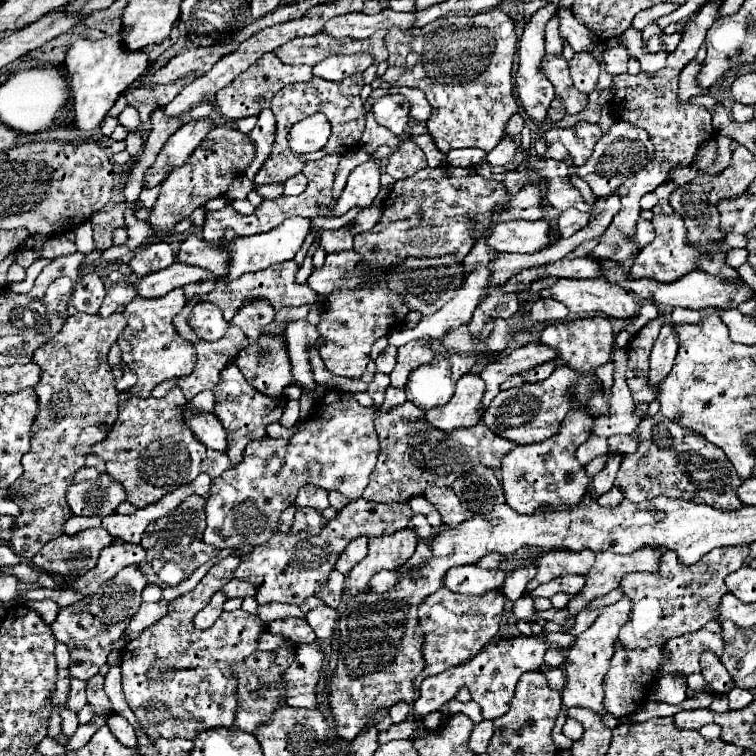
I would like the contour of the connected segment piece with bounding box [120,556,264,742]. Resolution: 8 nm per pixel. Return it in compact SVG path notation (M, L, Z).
M228 556L214 564L210 572L198 582L198 586L184 594L178 596L170 602L170 610L164 618L160 618L154 626L144 630L136 640L128 642L122 650L122 688L128 706L138 718L140 728L144 734L154 742L158 738L190 738L198 736L200 732L216 726L230 728L234 724L236 716L236 678L230 674L230 668L250 656L258 648L258 636L264 630L264 622L248 612L222 612L222 616L214 622L212 628L208 630L198 630L194 628L194 614L204 608L210 598L234 578L234 572L240 564L240 556Z

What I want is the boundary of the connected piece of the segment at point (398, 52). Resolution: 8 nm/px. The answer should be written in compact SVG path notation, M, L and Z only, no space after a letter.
M494 8L472 16L446 16L420 30L392 28L386 34L386 48L390 52L388 70L382 76L390 86L412 86L426 92L432 106L430 134L436 140L448 142L450 148L484 148L490 152L498 140L502 140L506 122L518 112L518 100L514 96L512 64L516 56L516 32L514 20Z

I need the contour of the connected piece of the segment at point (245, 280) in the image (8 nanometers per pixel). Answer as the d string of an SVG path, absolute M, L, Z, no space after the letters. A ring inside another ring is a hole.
M290 260L290 262L286 262L286 264L274 264L274 266L266 268L266 270L250 272L250 274L238 278L238 280L234 280L234 284L226 284L224 274L218 274L218 276L216 276L216 278L218 278L216 290L218 290L218 292L234 292L236 300L210 300L210 302L218 304L218 306L222 308L224 318L226 318L228 322L234 318L234 314L238 312L238 308L242 308L242 304L244 304L246 300L266 300L266 302L270 302L270 306L274 306L276 312L278 312L280 308L284 308L284 306L304 306L304 304L314 306L314 304L318 302L318 294L316 294L312 288L308 288L308 284L298 286L298 284L294 282L296 272L298 272L298 264L296 264L294 260Z

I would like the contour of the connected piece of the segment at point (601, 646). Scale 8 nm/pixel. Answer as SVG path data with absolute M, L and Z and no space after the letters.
M622 598L620 602L612 604L612 606L606 606L600 610L596 622L586 630L582 632L576 642L572 644L572 648L568 650L568 656L566 656L566 662L564 662L564 670L566 670L566 688L562 690L562 702L566 704L566 708L572 708L572 706L580 706L580 708L590 708L594 712L600 712L602 714L602 720L608 728L616 728L620 722L628 722L624 718L614 718L610 716L603 706L603 688L602 683L604 680L604 674L608 672L608 664L610 664L610 658L616 650L616 642L618 642L618 632L620 628L626 624L628 620L628 614L630 614L630 600L628 598Z

